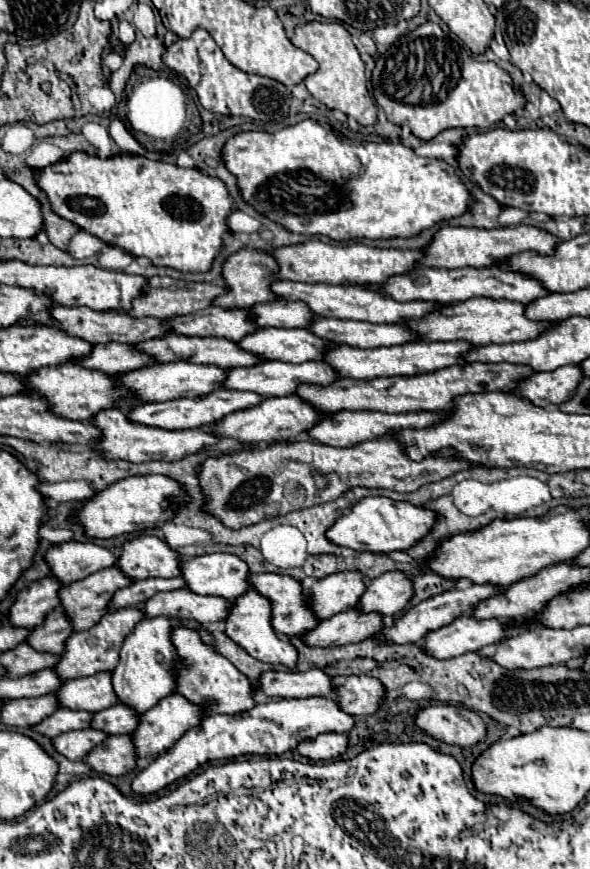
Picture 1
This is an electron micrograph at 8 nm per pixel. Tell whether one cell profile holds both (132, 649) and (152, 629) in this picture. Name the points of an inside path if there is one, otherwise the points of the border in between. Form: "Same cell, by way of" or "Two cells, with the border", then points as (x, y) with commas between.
Same cell, by way of (140, 638)

